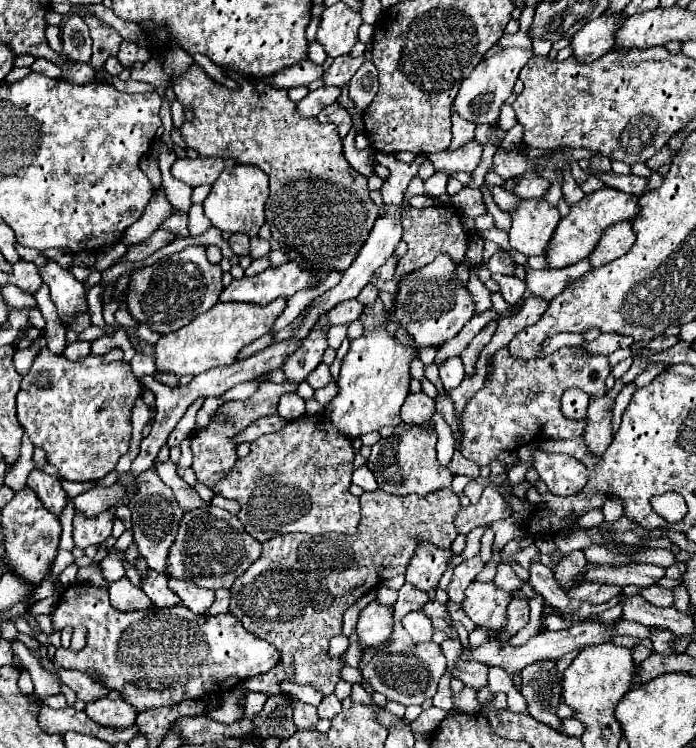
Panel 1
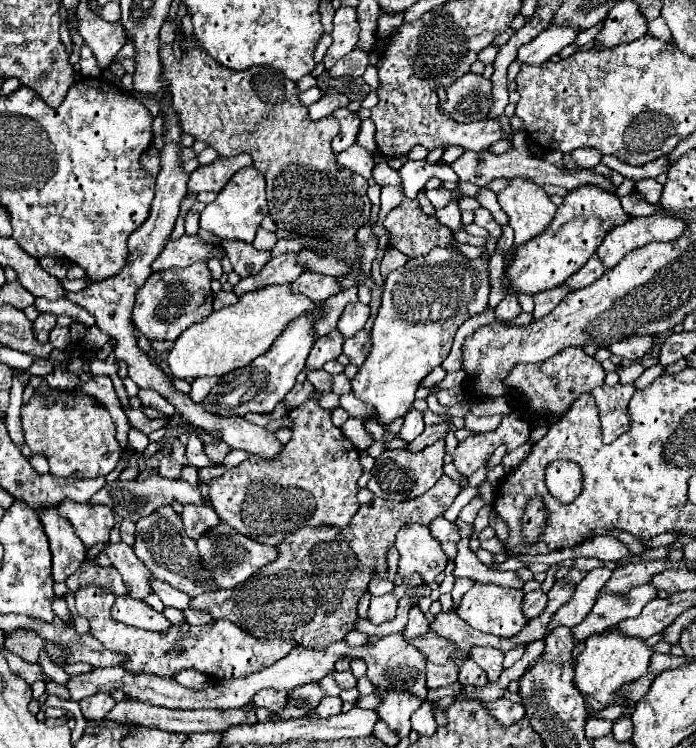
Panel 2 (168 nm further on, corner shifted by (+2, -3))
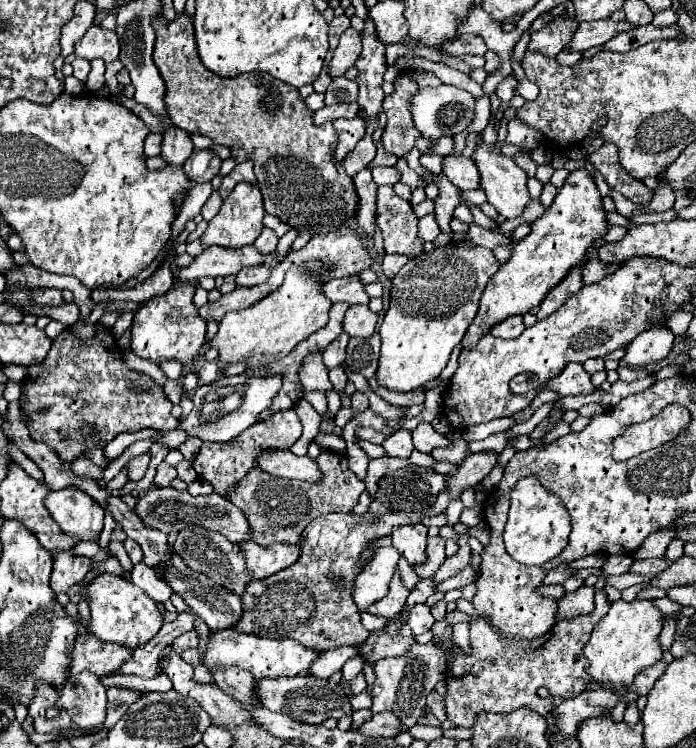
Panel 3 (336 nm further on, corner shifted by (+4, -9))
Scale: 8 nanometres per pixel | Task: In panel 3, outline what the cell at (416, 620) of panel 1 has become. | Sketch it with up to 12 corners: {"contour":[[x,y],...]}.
{"contour":[[426,603],[414,605],[408,625],[414,637],[434,625],[434,617]]}

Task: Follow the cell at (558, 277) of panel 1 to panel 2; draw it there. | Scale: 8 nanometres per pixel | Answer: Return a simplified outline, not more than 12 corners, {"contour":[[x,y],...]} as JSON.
{"contour":[[596,255],[564,281],[570,289],[584,289],[602,277],[604,265]]}

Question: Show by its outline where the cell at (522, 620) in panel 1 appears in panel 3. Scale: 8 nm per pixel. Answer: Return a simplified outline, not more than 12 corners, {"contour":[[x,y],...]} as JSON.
{"contour":[[580,587],[558,601],[556,619],[594,611],[594,587]]}

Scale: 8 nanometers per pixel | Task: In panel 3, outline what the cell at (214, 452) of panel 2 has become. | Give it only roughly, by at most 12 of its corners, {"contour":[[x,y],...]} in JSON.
{"contour":[[294,409],[254,423],[228,443],[202,443],[192,465],[228,497],[264,451],[302,435]]}

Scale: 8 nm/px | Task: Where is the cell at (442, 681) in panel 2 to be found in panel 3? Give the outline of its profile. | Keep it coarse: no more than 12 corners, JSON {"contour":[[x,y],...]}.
{"contour":[[438,691],[428,695],[428,707],[432,713],[446,721],[444,697]]}

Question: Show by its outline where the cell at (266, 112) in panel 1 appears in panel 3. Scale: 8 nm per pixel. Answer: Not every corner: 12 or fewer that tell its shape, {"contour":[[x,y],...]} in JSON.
{"contour":[[158,13],[172,123],[254,163],[266,213],[356,219],[332,123],[266,73],[224,79],[192,17]]}

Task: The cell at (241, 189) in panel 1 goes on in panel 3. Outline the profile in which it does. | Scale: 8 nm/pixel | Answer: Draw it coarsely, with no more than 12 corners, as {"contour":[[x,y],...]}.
{"contour":[[238,183],[208,221],[202,247],[240,249],[264,227],[260,189]]}

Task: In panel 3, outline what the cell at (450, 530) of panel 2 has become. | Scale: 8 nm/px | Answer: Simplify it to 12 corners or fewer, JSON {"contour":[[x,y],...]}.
{"contour":[[428,537],[426,561],[416,565],[420,579],[430,579],[446,561],[444,539]]}

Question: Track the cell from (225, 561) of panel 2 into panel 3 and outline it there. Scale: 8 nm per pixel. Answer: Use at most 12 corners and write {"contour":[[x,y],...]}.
{"contour":[[242,543],[248,571],[256,579],[290,567],[300,545],[260,547]]}

